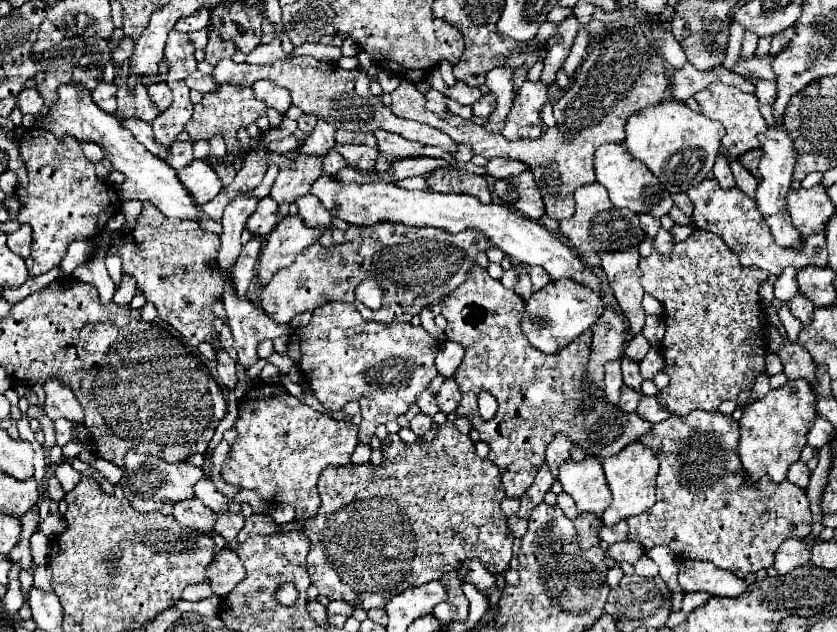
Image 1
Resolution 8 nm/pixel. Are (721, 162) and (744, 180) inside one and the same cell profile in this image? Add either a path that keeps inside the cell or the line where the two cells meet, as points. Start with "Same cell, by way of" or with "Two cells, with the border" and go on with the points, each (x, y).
Two cells, with the border (728, 158), (735, 179), (735, 186)

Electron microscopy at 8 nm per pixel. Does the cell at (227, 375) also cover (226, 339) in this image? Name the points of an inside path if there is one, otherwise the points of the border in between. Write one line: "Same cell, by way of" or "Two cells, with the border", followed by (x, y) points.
Two cells, with the border (217, 340), (222, 344), (224, 351), (227, 351), (227, 354), (230, 355), (232, 359), (237, 360)

